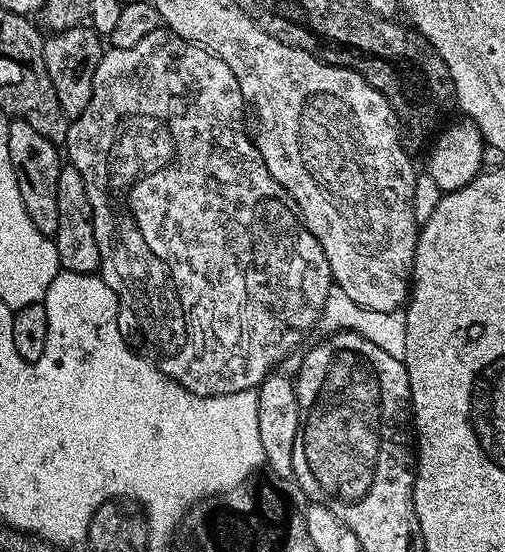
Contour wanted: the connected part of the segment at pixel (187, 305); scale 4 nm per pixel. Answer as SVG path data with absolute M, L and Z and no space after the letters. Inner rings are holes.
M162 26L147 34L147 38L135 42L135 46L110 47L102 51L93 79L91 102L87 102L87 110L70 123L63 145L68 163L83 174L83 186L87 186L87 198L91 198L101 279L111 286L118 301L133 311L141 327L141 336L153 351L152 359L159 371L196 396L222 396L248 388L256 389L265 379L273 360L280 361L290 355L293 347L304 338L305 331L320 321L323 302L334 283L323 246L301 221L301 211L291 194L287 194L267 170L250 133L249 136L245 133L245 124L241 121L245 112L247 116L245 96L239 90L239 82L235 82L235 74L231 74L231 66L227 66L217 53L208 52Z

